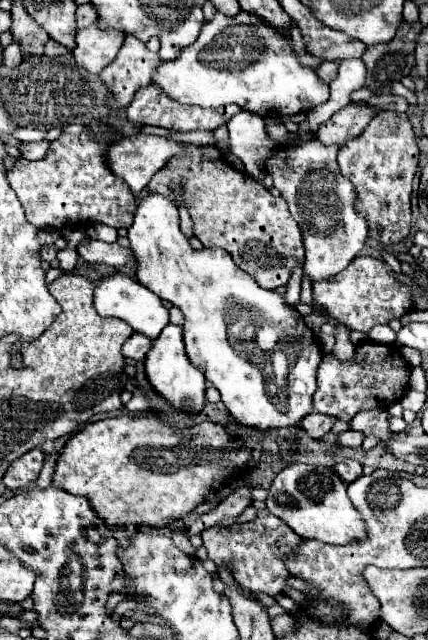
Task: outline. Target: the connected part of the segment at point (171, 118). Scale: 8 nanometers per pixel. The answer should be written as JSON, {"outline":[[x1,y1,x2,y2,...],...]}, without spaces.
{"outline":[[148,85,148,87,142,87,140,91,136,91,134,101,126,109,126,117,128,117,128,121,132,121,136,125,154,125,154,127,164,127,170,131,196,131,196,129,214,131,214,129,226,125,238,111,242,111,242,109,236,105,226,105,226,107,218,107,218,109,180,105,180,103,168,99,166,95,160,95,160,91,156,87]]}

